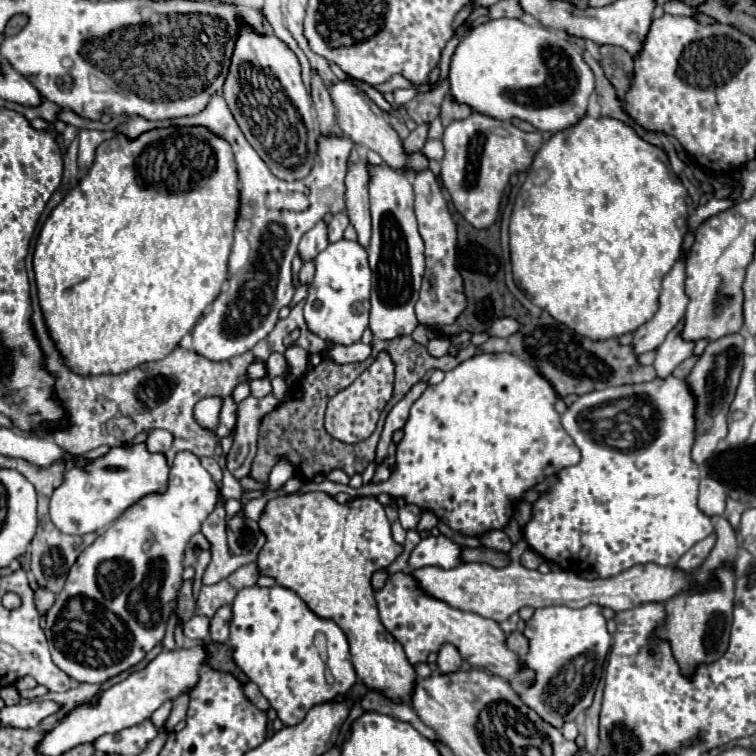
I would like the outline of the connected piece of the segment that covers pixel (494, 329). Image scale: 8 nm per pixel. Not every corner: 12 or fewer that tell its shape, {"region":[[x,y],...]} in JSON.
{"region":[[510,317],[496,319],[486,333],[490,337],[510,337],[518,323]]}

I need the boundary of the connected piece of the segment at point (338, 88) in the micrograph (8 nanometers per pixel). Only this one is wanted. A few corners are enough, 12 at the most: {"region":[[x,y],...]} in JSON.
{"region":[[348,81],[330,85],[336,123],[392,169],[426,169],[404,157],[384,111]]}

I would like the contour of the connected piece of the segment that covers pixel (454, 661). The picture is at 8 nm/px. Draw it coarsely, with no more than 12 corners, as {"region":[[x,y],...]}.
{"region":[[452,643],[438,651],[438,667],[442,673],[460,669],[462,657]]}

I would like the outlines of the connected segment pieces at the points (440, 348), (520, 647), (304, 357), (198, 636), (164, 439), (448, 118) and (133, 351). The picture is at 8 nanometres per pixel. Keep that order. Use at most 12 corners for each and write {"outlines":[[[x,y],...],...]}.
{"outlines":[[[436,337],[428,343],[426,349],[432,357],[444,357],[450,339]],[[514,631],[506,637],[506,647],[518,657],[528,649],[528,639]],[[298,345],[288,347],[284,357],[294,375],[304,375],[308,353]],[[194,615],[184,623],[184,635],[194,641],[208,639],[210,619]],[[164,429],[150,431],[146,447],[150,453],[166,453],[172,435]],[[452,95],[444,97],[444,127],[472,113],[468,105],[458,103]],[[206,127],[116,133],[46,219],[66,365],[164,359],[228,277]]]}

